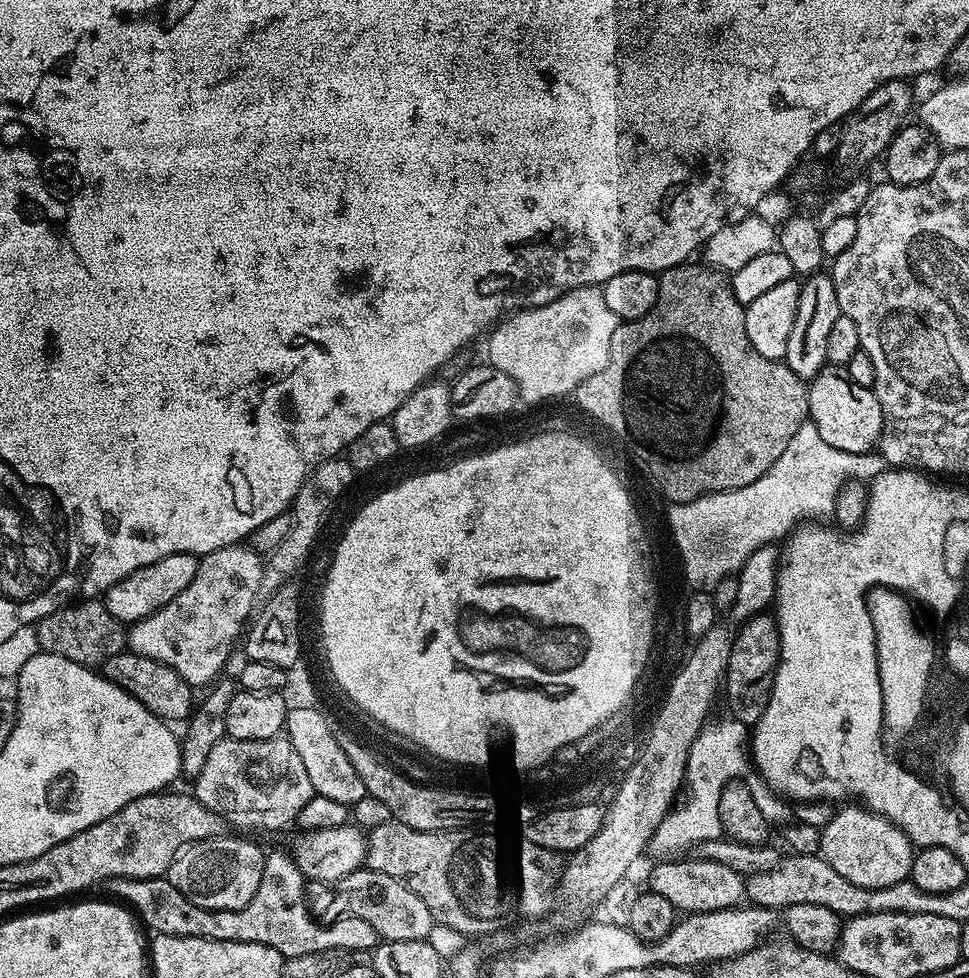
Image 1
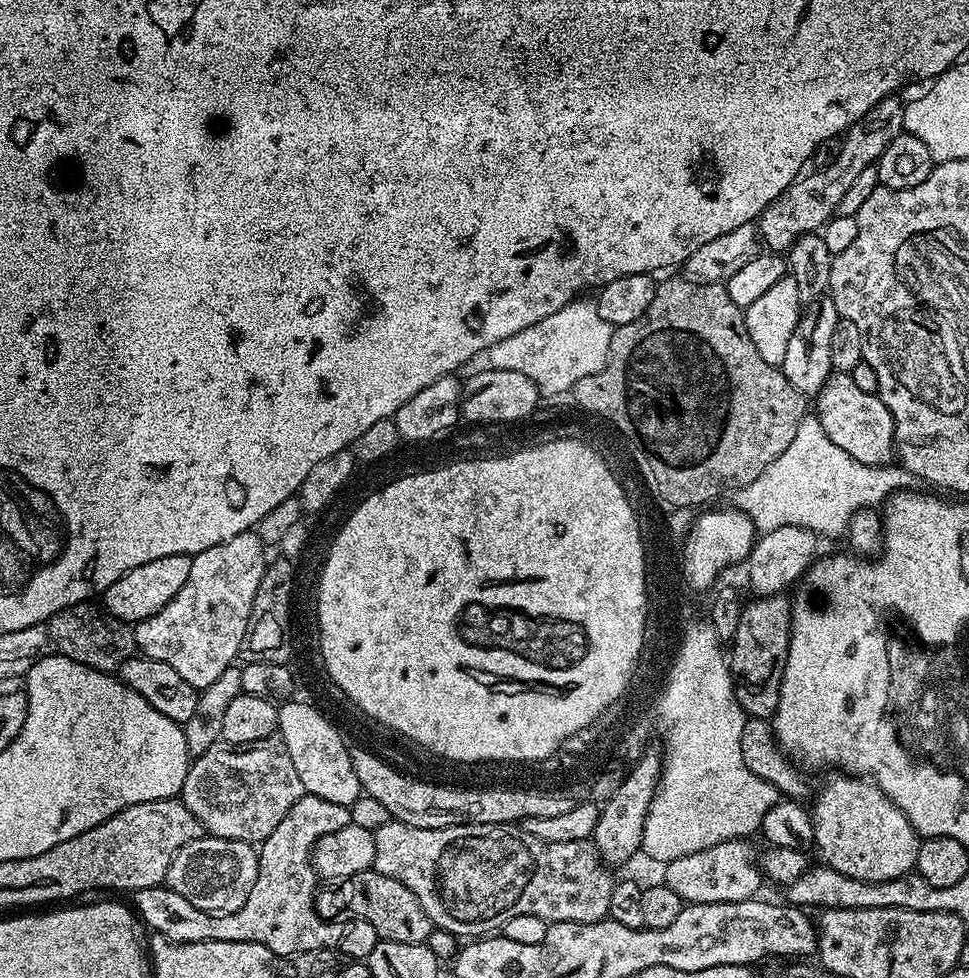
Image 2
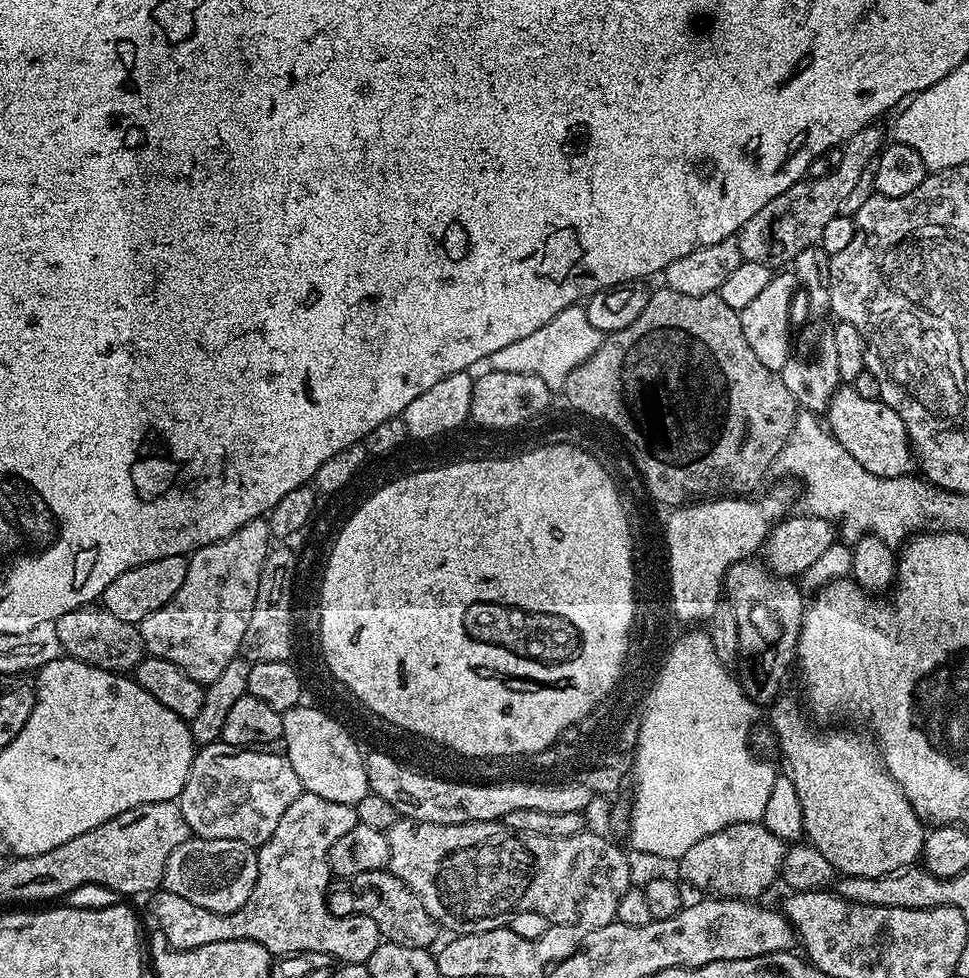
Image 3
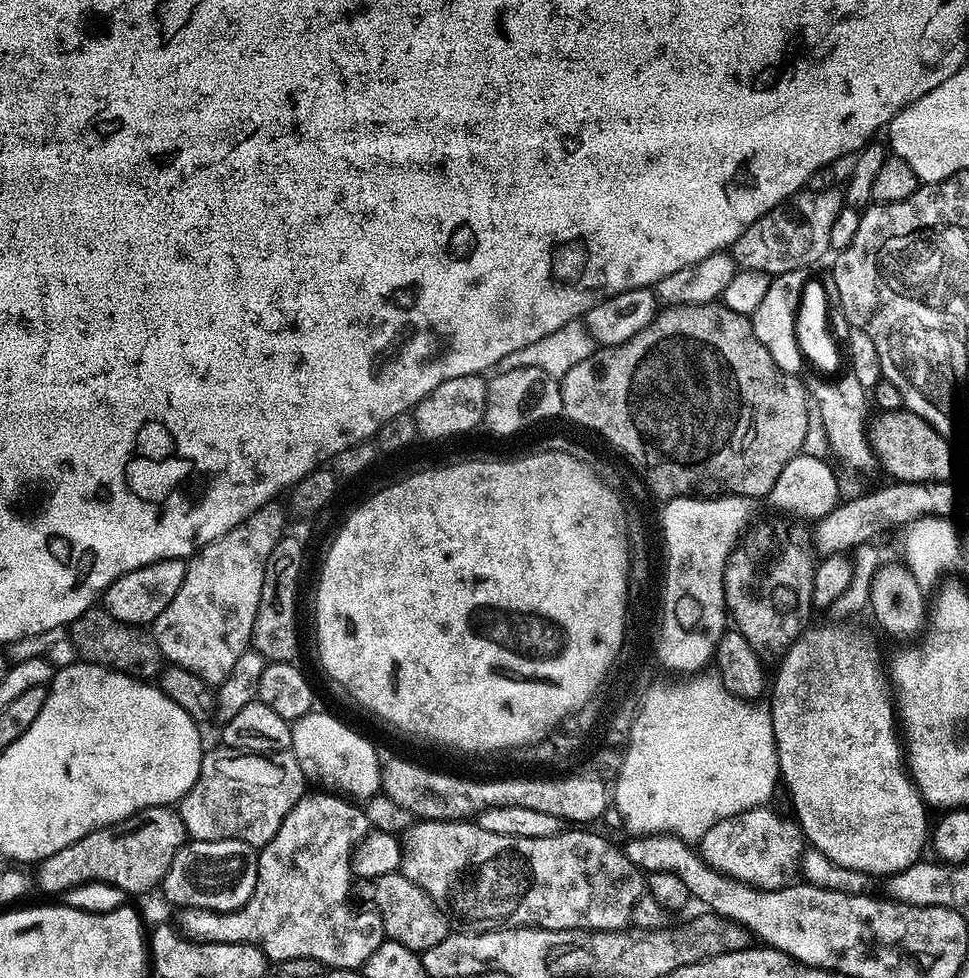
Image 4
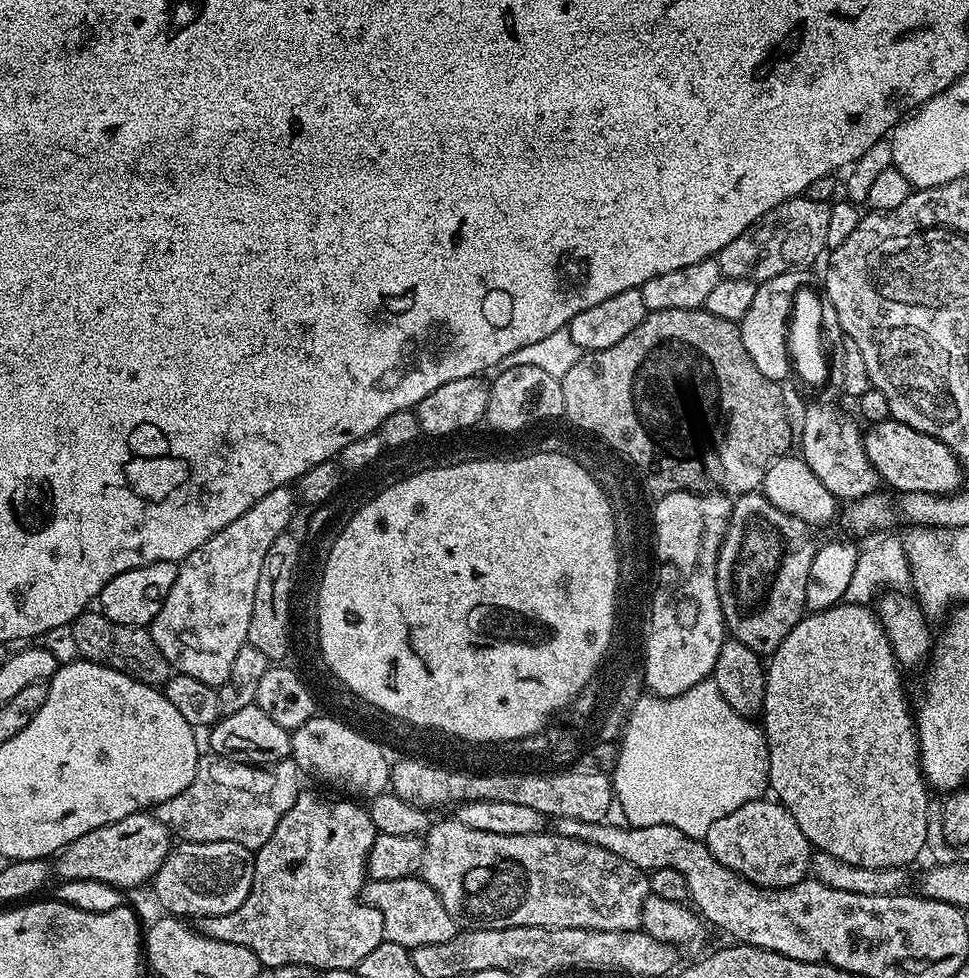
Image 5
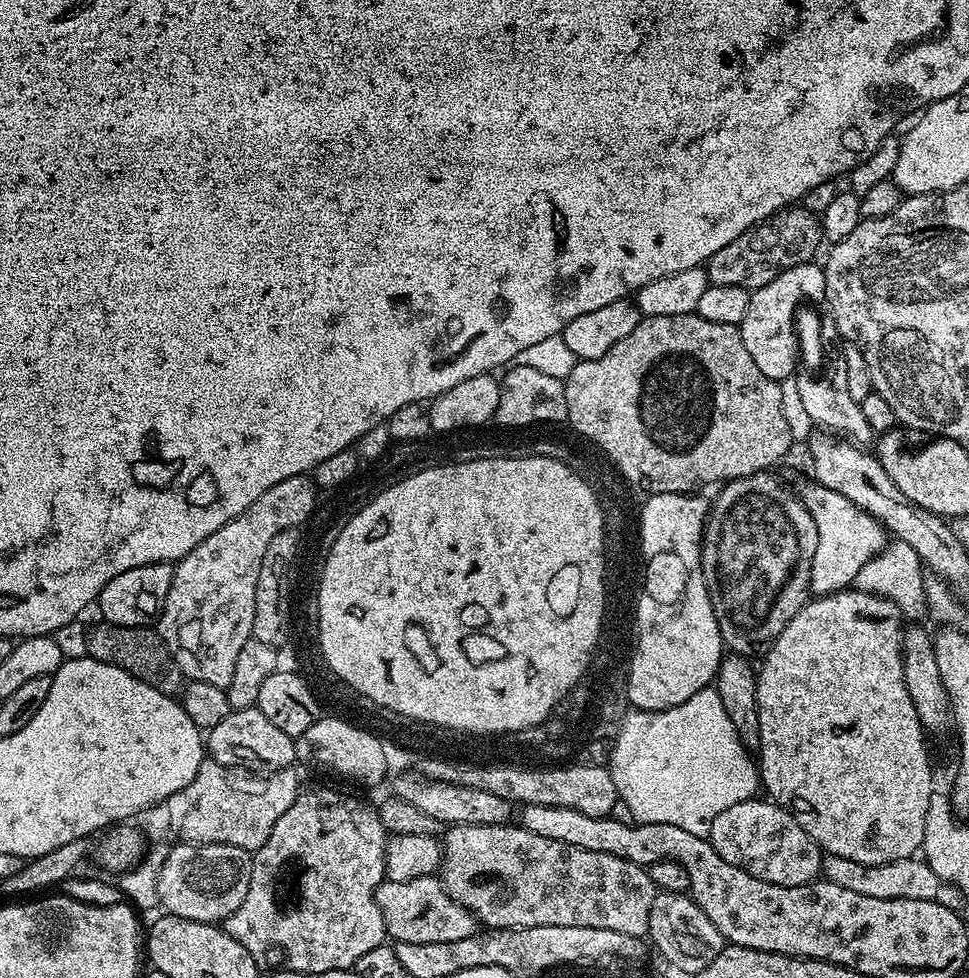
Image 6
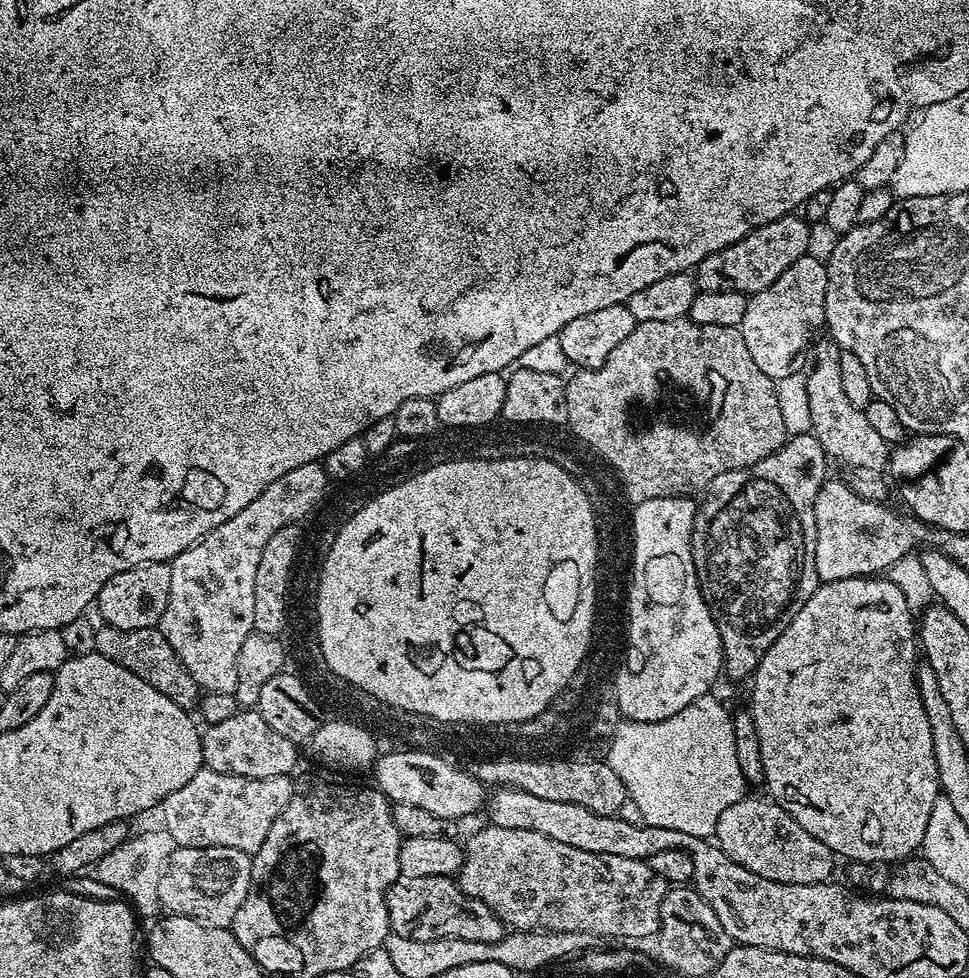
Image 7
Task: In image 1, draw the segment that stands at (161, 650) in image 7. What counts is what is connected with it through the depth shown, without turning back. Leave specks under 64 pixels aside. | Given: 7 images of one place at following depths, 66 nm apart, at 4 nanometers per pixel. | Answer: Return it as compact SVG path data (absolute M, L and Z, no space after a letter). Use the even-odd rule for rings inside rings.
M84 598L77 602L69 602L64 607L43 616L35 625L41 649L50 654L58 654L62 658L70 658L70 662L78 662L93 670L99 669L114 654L125 651L126 628L99 599Z

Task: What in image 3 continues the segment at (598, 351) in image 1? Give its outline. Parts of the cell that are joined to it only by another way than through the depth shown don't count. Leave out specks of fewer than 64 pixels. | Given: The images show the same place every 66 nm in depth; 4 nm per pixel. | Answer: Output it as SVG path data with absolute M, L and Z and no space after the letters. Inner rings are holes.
M572 305L529 337L520 338L518 342L495 351L488 361L506 370L534 370L542 374L550 384L558 384L568 370L574 370L574 364L578 360L582 360L590 352L597 352L603 337L604 334L592 326L587 309L581 305Z

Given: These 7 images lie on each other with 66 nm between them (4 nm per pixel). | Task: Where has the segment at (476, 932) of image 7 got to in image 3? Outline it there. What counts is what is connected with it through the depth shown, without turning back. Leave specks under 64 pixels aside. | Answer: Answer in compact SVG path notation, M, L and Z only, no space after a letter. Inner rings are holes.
M387 870L363 872L337 883L329 891L328 908L336 916L358 915L371 918L374 926L378 926L381 937L390 944L431 949L437 943L436 919L428 913L426 906L422 906L422 902L411 890L393 872Z

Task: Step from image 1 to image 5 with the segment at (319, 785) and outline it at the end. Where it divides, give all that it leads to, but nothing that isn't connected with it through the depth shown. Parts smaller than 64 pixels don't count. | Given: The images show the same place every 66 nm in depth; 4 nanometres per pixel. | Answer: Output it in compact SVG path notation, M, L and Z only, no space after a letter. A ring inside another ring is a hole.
M320 714L294 730L291 733L293 759L298 762L306 760L313 774L342 791L339 793L368 798L387 791L391 781L390 764L383 757L380 746L371 735L364 736L363 731L334 718Z

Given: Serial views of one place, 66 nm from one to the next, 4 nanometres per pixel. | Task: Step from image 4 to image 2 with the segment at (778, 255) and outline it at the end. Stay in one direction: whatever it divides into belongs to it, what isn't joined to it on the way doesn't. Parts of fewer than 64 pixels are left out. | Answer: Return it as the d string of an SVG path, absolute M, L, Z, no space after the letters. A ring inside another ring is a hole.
M893 94L882 98L858 122L854 122L848 131L843 133L842 150L834 164L824 171L809 171L793 180L772 205L758 217L758 236L761 241L769 244L771 251L776 254L788 250L802 235L819 233L832 217L836 216L838 202L846 194L846 190L857 180L862 170L873 167L880 156L894 142L896 136L904 132L904 104L899 95Z

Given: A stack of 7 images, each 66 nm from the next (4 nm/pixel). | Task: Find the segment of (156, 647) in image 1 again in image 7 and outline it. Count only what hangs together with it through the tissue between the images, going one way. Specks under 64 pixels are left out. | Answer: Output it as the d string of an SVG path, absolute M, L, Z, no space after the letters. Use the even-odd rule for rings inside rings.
M306 462L306 466L297 466L290 474L282 474L246 510L238 510L234 518L222 522L214 530L210 530L191 548L182 550L170 562L170 598L166 602L166 610L159 622L160 632L174 646L174 654L190 670L190 678L205 693L233 694L238 686L238 653L242 651L242 642L254 630L254 578L258 574L258 562L262 562L262 550L266 550L266 542L282 530L282 526L295 523L298 516L309 512L320 496L321 489L326 487L326 470L323 463Z

